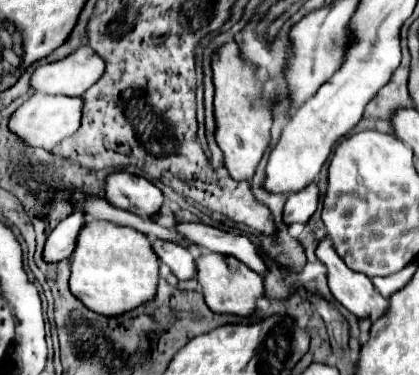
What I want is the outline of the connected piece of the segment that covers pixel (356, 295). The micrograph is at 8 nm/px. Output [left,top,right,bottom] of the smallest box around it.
[315,237,389,319]

